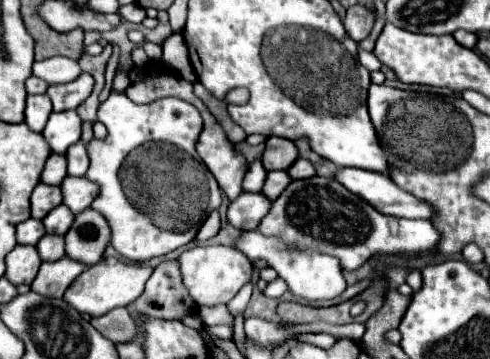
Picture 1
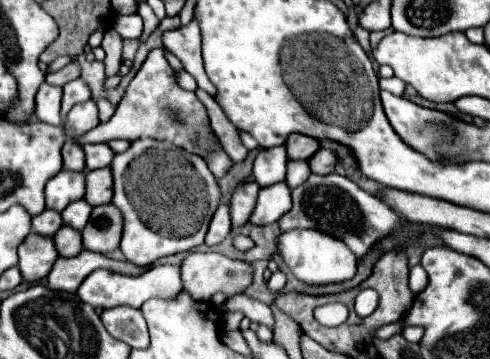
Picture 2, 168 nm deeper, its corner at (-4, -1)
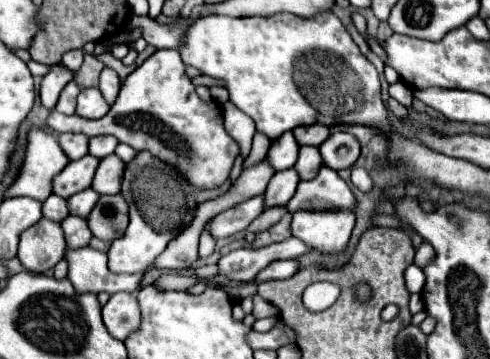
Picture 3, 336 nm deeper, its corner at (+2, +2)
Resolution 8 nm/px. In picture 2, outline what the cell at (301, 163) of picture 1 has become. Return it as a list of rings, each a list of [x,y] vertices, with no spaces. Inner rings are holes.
[[[320,148],[312,158],[310,158],[310,168],[314,174],[330,174],[334,172],[334,166],[338,164],[338,156],[332,150]]]

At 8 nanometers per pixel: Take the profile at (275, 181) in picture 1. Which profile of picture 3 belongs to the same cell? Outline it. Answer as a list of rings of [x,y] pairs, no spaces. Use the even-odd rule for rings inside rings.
[[[300,147],[298,161],[294,165],[296,173],[300,175],[300,179],[312,179],[318,173],[320,167],[322,167],[320,151],[316,147]]]

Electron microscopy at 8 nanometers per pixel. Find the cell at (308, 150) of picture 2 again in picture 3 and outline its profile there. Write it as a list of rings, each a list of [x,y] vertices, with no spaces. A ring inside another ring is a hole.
[[[310,125],[310,127],[296,127],[292,129],[294,133],[294,139],[296,143],[302,147],[302,145],[312,145],[312,147],[318,147],[326,141],[326,137],[330,135],[328,127],[324,125]]]

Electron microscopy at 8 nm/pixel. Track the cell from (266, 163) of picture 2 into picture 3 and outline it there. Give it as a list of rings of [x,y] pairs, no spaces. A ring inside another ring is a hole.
[[[284,133],[282,137],[278,137],[276,141],[272,141],[268,153],[266,153],[266,161],[274,171],[284,171],[290,169],[296,163],[296,153],[298,153],[298,145],[296,139],[292,137],[292,133]]]

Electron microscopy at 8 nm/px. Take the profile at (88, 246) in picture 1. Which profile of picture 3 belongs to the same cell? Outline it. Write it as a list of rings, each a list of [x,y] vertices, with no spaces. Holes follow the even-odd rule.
[[[102,195],[88,215],[92,235],[102,241],[118,239],[128,227],[128,205],[120,195]]]

